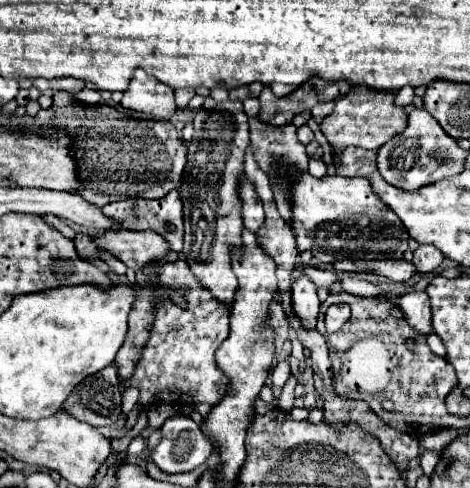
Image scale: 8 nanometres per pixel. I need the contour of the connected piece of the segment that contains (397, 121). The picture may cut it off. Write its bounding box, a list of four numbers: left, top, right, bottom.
[320,84,408,150]

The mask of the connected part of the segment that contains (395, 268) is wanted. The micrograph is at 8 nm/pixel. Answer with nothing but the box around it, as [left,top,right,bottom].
[334,260,416,282]

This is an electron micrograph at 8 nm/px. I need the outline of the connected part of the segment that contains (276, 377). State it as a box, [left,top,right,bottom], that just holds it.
[272,362,290,390]

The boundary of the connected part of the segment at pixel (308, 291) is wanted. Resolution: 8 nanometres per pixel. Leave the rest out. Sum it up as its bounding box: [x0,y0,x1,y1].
[292,274,320,328]

